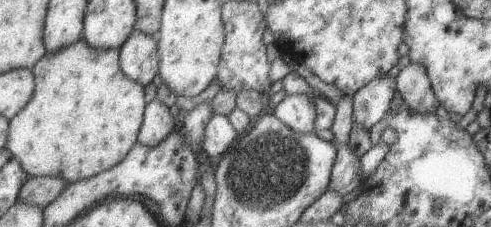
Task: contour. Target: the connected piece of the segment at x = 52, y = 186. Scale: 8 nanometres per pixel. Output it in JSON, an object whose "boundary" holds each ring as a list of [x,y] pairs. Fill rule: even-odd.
{"boundary":[[[29,176],[19,190],[17,201],[44,209],[65,190],[67,185],[68,182],[65,182],[63,178]]]}

